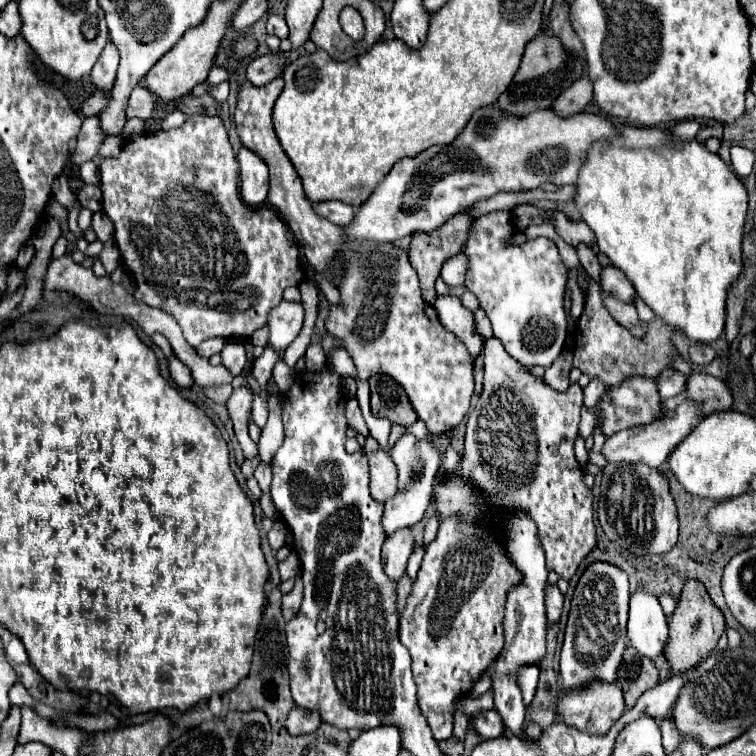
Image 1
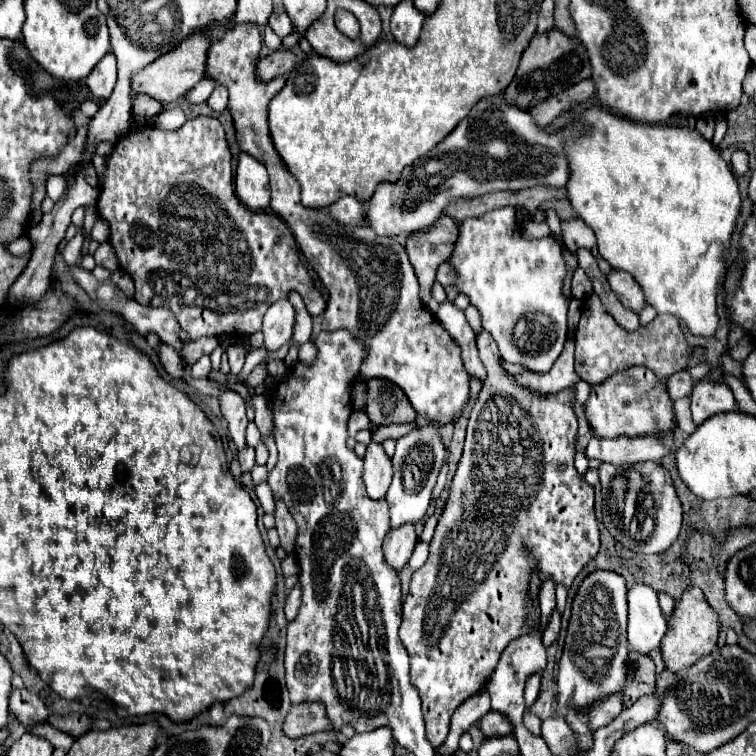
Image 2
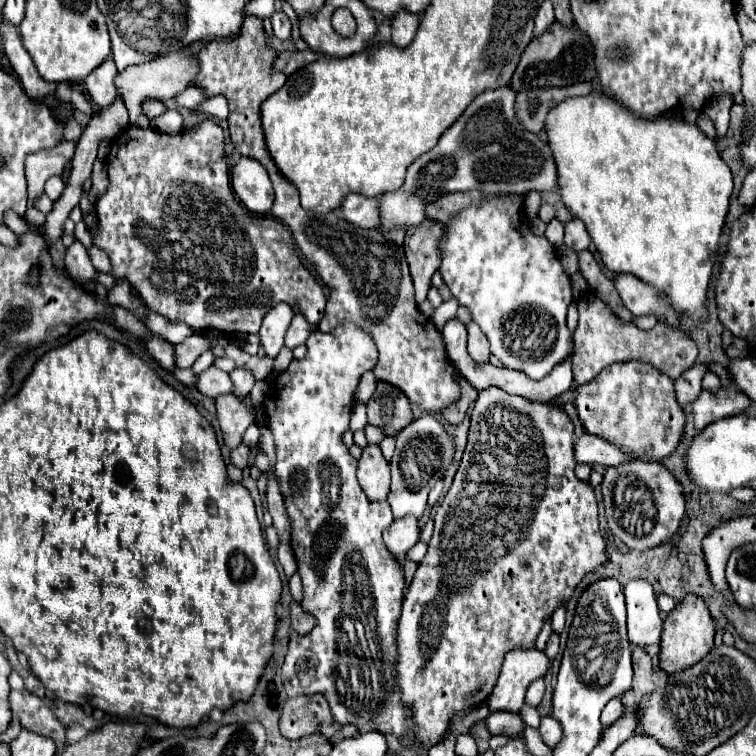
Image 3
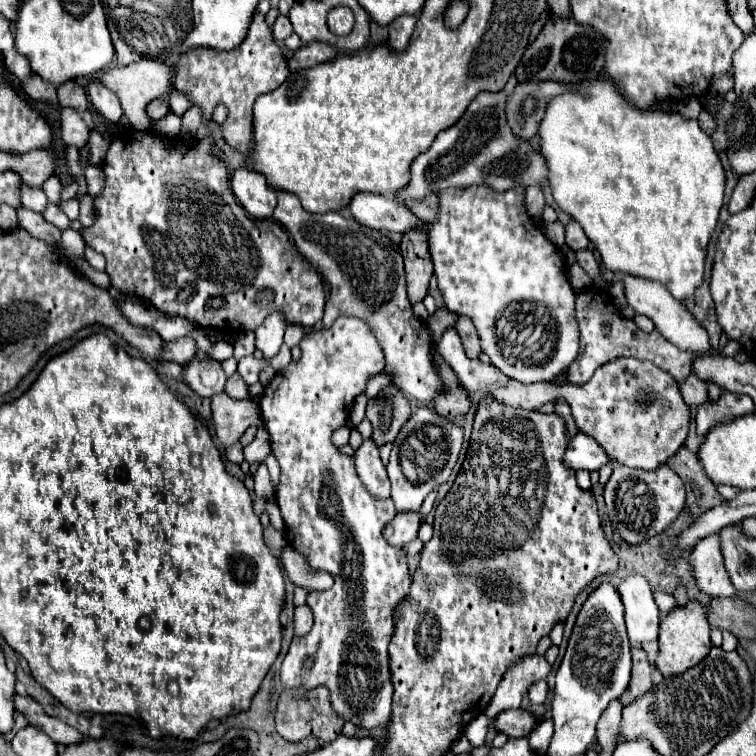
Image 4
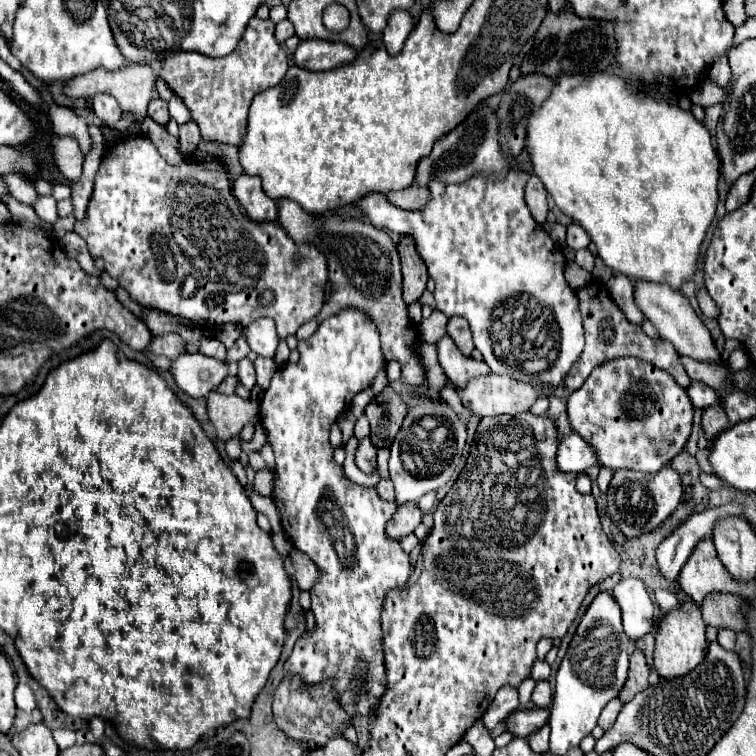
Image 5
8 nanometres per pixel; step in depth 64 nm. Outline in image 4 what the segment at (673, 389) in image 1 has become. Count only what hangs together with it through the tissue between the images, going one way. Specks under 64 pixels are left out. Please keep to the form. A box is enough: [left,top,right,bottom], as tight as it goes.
[680,372,708,408]

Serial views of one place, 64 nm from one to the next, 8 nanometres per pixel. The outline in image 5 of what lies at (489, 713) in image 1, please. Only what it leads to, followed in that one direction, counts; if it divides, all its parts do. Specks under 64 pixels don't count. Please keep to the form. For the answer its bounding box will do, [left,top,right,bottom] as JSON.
[504,708,550,738]

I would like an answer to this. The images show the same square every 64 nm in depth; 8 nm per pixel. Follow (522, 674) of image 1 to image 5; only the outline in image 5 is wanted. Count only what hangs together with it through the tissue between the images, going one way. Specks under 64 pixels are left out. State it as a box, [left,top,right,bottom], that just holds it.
[532,680,552,708]

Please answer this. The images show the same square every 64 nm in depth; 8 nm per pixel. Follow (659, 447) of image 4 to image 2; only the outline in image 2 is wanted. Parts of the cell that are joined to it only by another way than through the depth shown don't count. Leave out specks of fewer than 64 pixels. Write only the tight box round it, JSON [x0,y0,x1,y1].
[584,368,676,438]

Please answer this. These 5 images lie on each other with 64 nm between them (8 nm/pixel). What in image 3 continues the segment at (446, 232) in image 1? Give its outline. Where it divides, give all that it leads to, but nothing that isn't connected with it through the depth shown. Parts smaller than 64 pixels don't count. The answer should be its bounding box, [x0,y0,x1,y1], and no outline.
[404,220,444,302]

